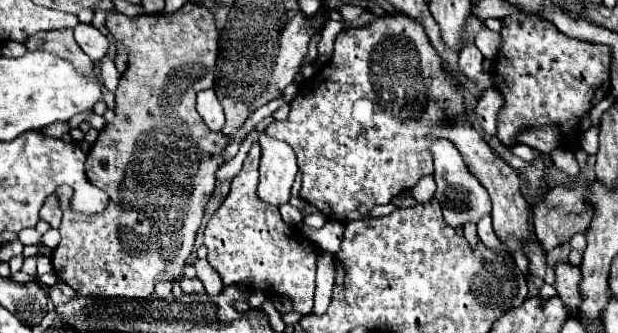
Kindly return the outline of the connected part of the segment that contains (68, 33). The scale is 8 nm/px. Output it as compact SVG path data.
M62 29L62 31L46 31L36 37L30 37L26 43L28 51L34 49L44 49L50 53L56 53L68 61L72 61L82 73L90 73L92 69L92 59L76 45L72 37L72 29Z

